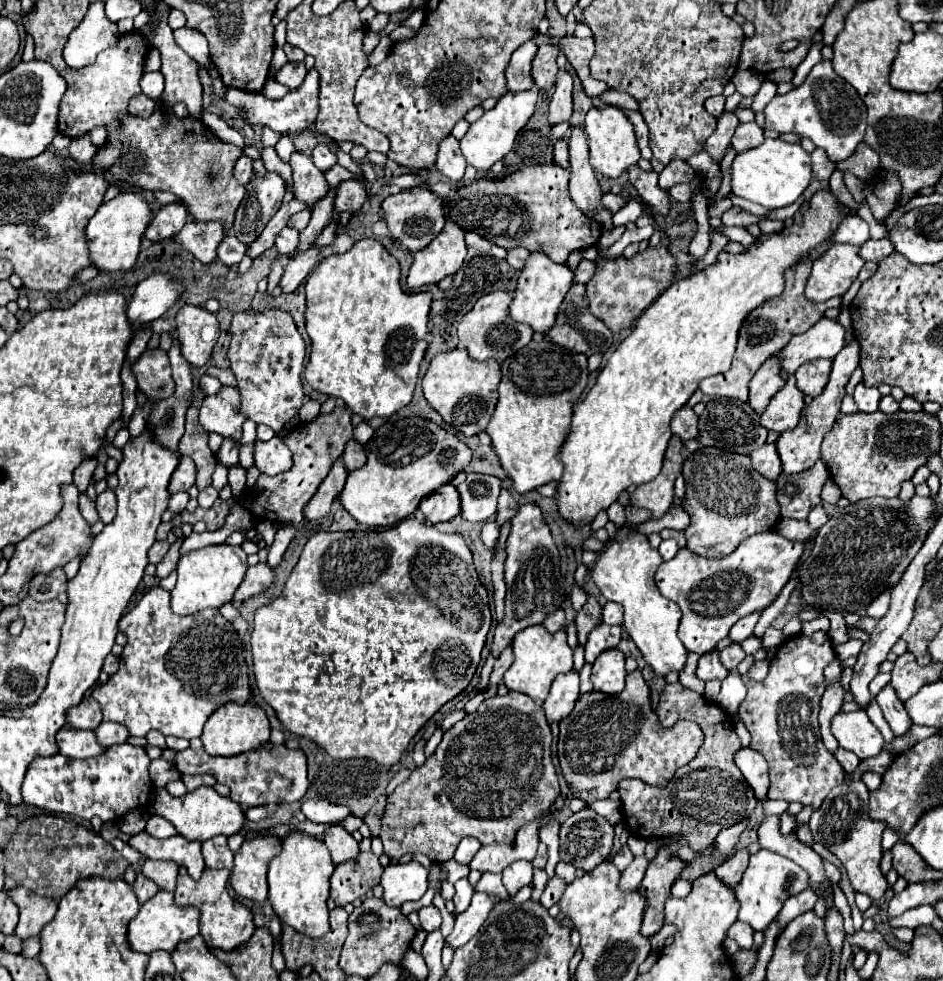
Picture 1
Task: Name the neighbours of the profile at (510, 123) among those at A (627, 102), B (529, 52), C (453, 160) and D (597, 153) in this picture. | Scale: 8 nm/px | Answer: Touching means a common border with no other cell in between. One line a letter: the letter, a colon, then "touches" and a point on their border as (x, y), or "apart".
A: apart
B: touches (521, 90)
C: touches (462, 152)
D: apart

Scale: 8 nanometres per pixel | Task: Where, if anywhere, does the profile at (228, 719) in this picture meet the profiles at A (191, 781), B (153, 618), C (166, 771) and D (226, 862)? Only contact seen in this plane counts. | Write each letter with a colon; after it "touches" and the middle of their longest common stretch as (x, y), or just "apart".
A: apart
B: touches (219, 708)
C: apart
D: apart

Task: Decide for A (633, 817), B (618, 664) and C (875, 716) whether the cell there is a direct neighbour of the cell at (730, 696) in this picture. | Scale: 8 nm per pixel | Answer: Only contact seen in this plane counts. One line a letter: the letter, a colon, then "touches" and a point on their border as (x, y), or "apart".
A: touches (722, 707)
B: apart
C: apart

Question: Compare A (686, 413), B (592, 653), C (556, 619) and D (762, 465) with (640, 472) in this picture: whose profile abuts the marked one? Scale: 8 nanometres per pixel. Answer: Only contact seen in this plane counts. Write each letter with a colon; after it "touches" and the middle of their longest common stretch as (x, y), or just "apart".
A: touches (672, 417)
B: apart
C: apart
D: apart

